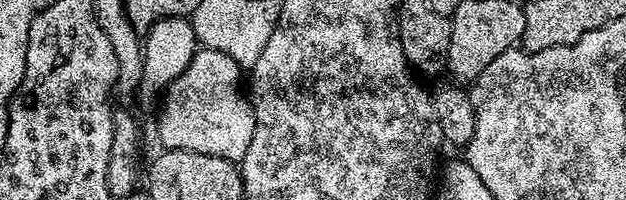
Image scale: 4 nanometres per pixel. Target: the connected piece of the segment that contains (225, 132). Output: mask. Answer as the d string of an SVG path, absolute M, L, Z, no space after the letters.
M200 47L185 70L165 89L159 108L159 140L164 149L180 148L197 154L242 161L253 138L255 119L246 95L231 92L231 76L241 69L229 54Z

